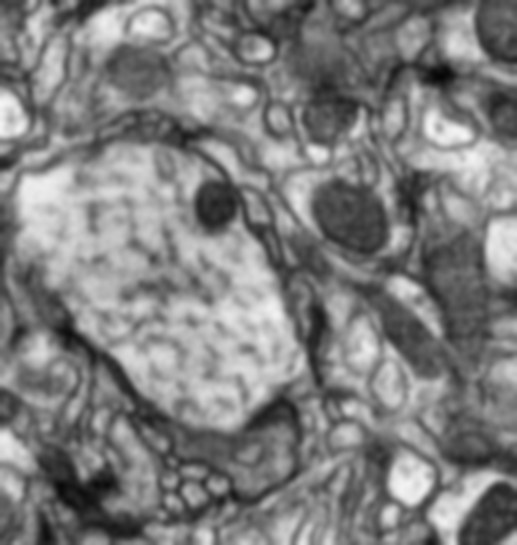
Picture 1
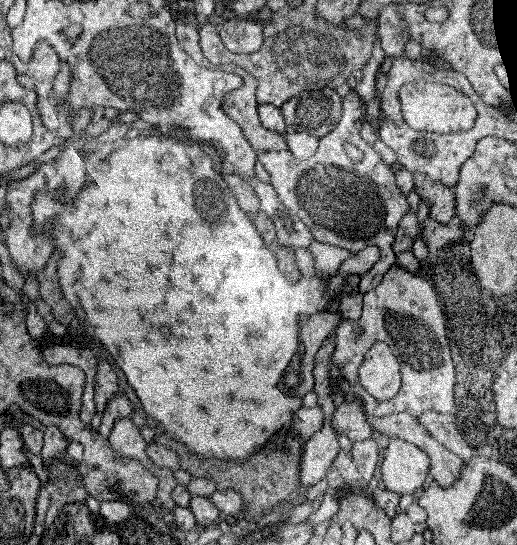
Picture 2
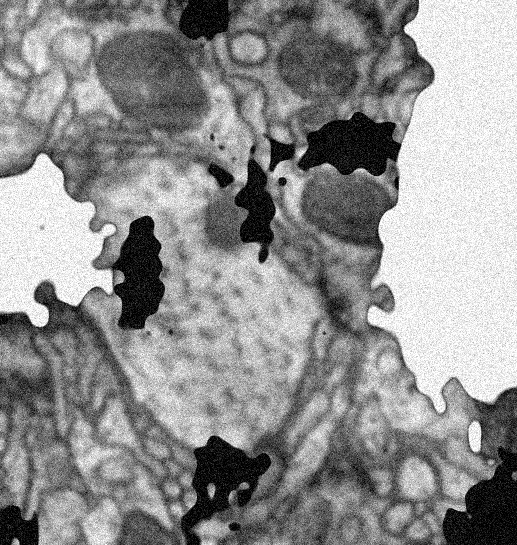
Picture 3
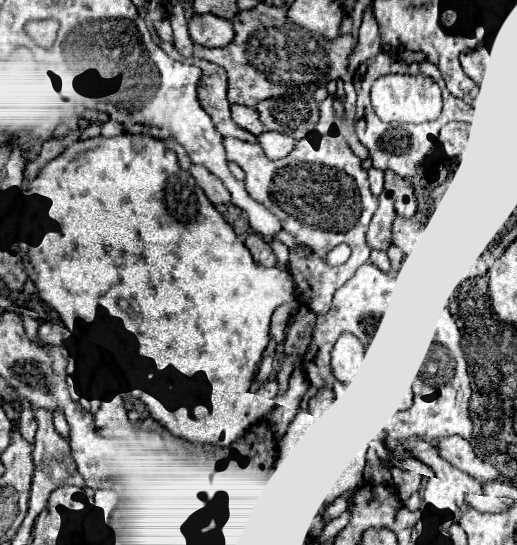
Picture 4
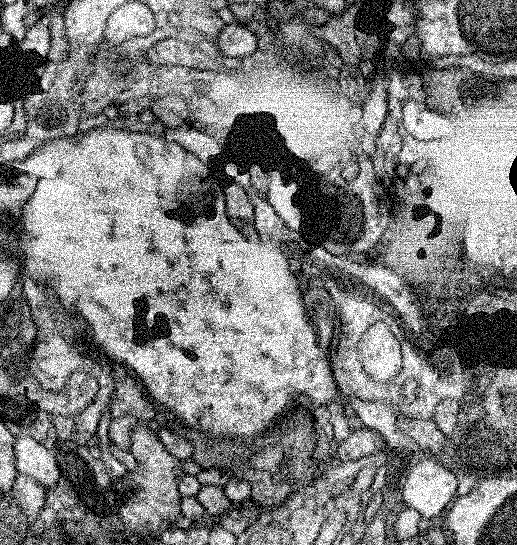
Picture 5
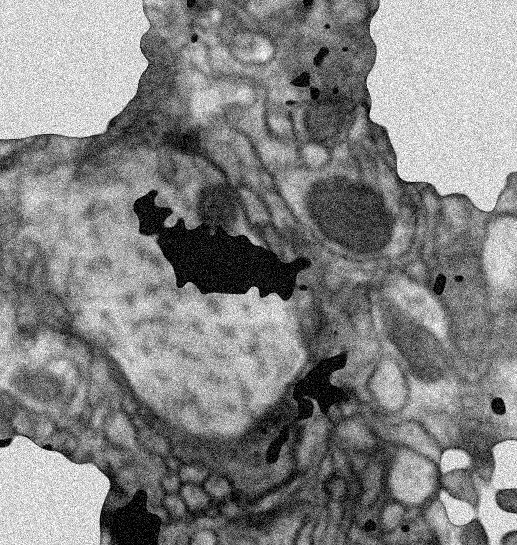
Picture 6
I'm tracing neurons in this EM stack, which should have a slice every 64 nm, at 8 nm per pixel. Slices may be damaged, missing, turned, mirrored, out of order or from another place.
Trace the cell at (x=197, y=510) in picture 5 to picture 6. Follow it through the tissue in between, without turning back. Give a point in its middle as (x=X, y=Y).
(x=176, y=508)

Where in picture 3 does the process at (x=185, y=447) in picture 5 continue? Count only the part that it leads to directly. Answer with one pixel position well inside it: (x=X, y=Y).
(x=158, y=450)

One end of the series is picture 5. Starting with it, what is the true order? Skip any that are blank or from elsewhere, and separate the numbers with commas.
5, 1, 6, 2, 4, 3

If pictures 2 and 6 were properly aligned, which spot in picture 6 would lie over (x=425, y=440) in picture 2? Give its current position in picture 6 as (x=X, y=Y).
(x=434, y=451)

